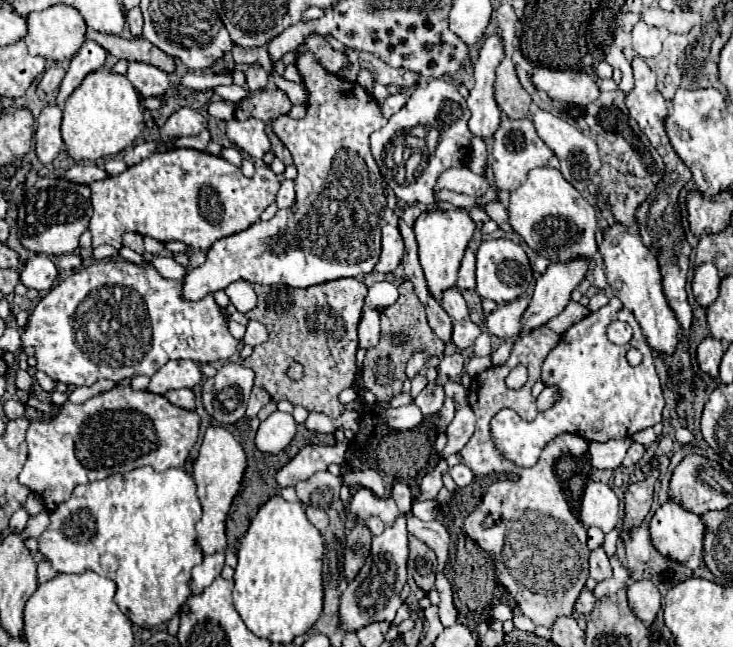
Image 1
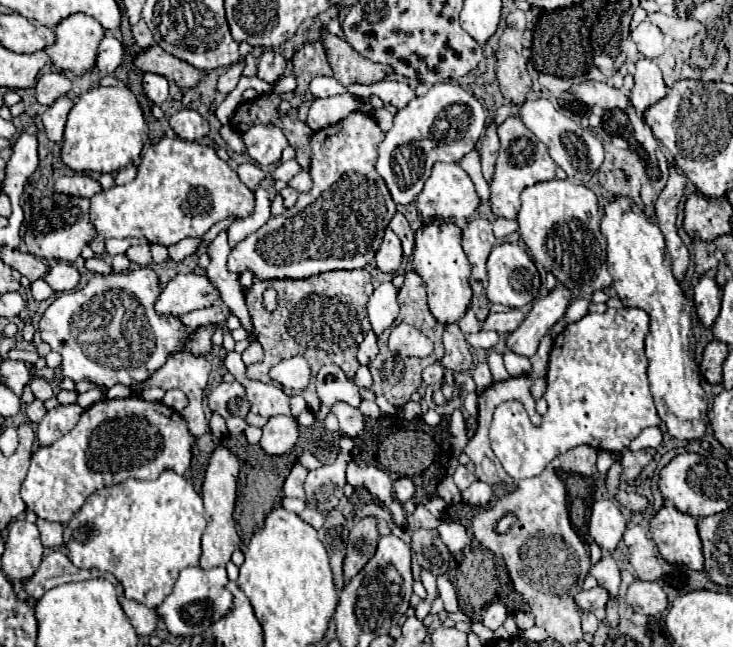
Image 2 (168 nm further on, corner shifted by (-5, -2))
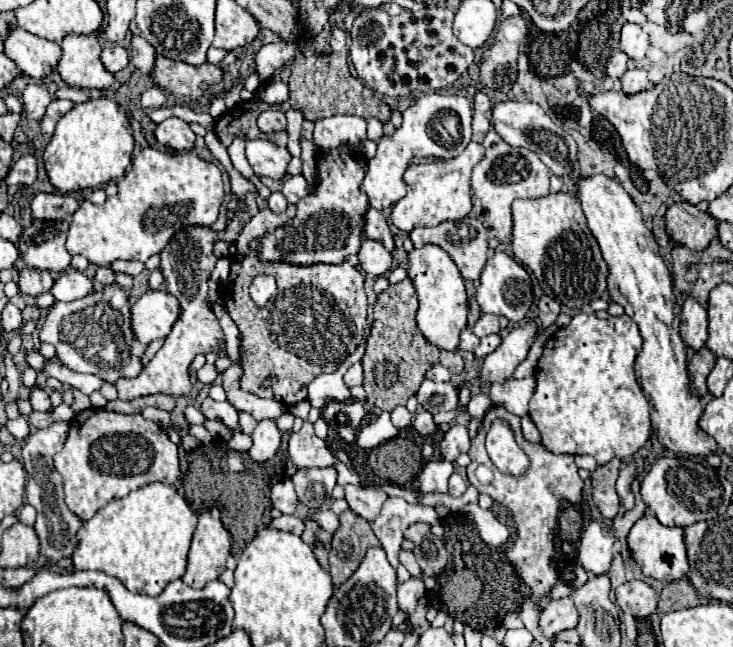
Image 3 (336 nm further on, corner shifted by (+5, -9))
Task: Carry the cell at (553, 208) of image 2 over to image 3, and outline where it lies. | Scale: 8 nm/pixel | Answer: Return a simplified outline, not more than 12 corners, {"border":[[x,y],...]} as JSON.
{"border":[[569,193],[513,201],[515,257],[583,309],[607,263]]}

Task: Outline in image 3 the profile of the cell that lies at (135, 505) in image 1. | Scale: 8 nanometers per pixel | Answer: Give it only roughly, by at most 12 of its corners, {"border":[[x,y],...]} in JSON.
{"border":[[155,481],[77,531],[77,571],[159,595],[197,515]]}

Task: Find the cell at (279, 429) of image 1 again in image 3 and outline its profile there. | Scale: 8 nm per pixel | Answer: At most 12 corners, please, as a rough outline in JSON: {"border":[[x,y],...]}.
{"border":[[269,419],[261,421],[251,437],[253,461],[275,457],[281,431]]}

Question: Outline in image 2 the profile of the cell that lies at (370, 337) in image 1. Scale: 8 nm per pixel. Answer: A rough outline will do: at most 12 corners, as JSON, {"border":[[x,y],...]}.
{"border":[[373,332],[359,346],[357,360],[367,366],[377,356]]}

